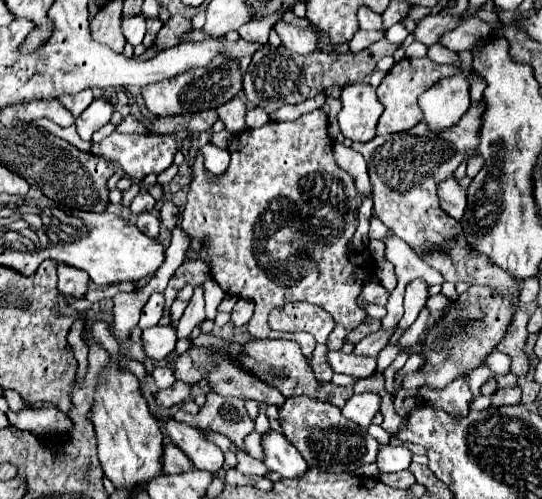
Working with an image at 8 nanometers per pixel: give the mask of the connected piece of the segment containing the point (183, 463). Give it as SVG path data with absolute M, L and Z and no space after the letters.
M166 442L162 448L162 470L164 474L182 474L194 470L194 466L186 454L180 452L180 448L176 448L172 442Z

